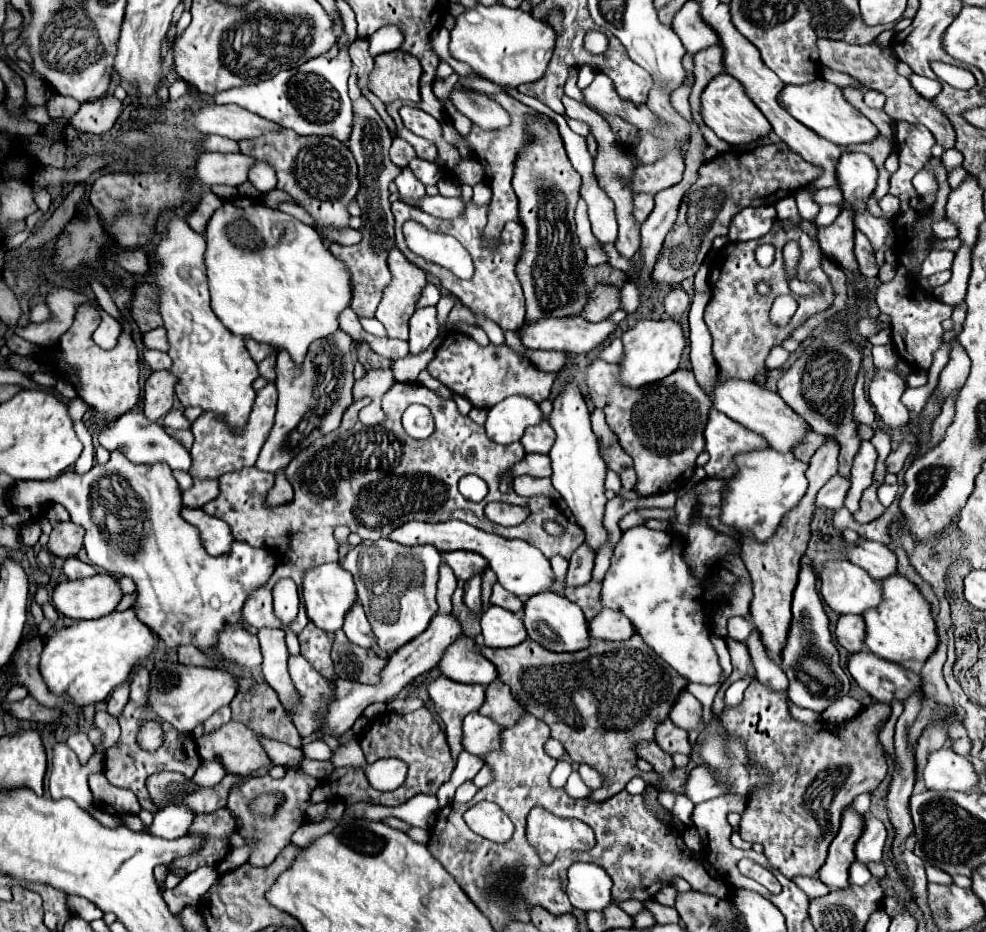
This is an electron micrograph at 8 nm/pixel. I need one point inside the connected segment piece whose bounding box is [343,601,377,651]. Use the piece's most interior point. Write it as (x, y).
(356, 627)

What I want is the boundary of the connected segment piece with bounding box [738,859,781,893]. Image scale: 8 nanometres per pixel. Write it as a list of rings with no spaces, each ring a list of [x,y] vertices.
[[[749,859],[739,861],[738,867],[745,876],[756,880],[761,885],[765,885],[771,893],[779,893],[781,891],[781,883],[775,879],[775,875],[769,869],[765,869],[765,867],[761,867],[761,865]]]

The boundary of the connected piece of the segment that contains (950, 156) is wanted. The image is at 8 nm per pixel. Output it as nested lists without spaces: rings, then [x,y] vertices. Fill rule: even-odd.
[[[947,149],[941,159],[943,159],[943,165],[947,167],[947,171],[951,171],[953,167],[957,167],[957,165],[963,163],[963,155],[957,149]]]

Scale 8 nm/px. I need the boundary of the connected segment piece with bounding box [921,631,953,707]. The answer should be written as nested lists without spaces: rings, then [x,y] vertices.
[[[939,631],[939,641],[941,643],[939,643],[937,651],[925,661],[925,665],[921,669],[923,687],[925,687],[925,693],[927,693],[929,699],[933,697],[943,707],[953,707],[949,689],[947,689],[947,685],[943,681],[943,673],[941,673],[941,667],[945,663],[945,651],[947,651],[947,637],[945,637],[943,631]]]

